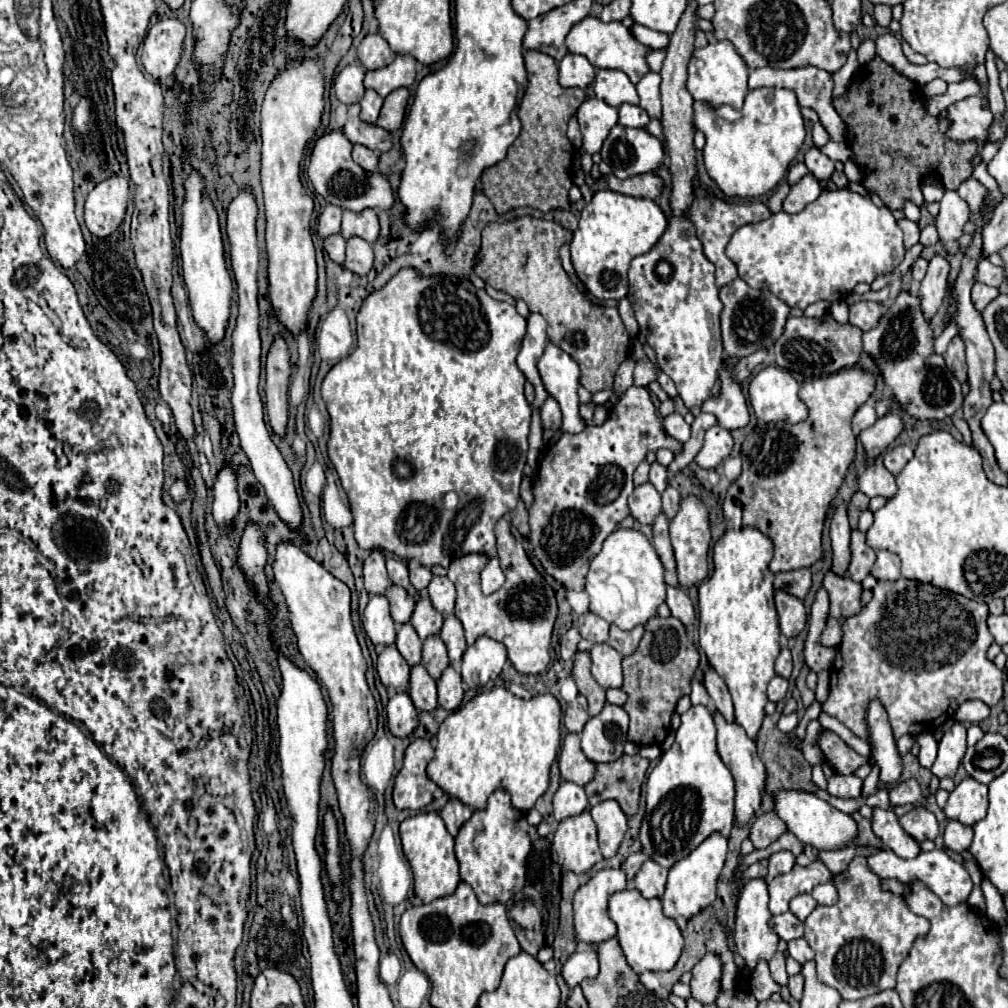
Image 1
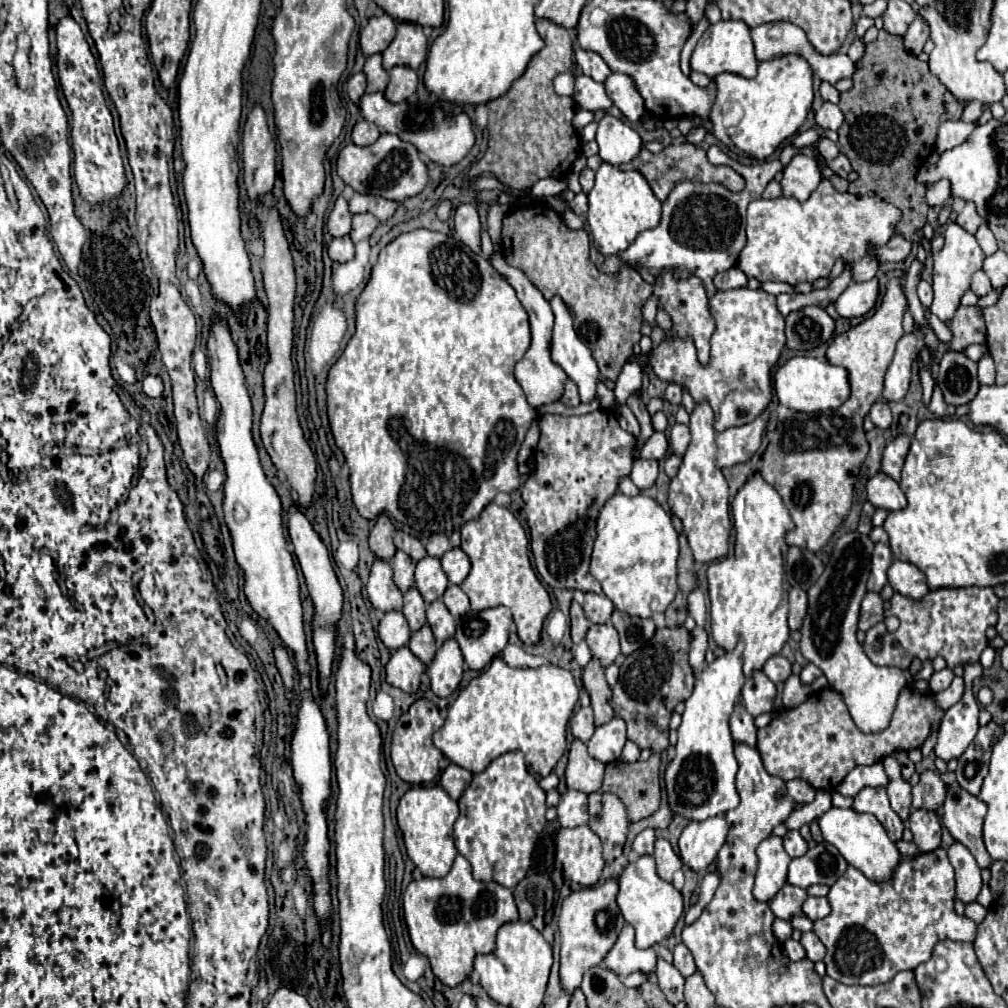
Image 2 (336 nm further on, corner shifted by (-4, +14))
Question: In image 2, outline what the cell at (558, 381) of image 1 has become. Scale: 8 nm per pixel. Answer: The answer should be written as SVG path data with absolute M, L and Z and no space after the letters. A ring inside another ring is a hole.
M559 296L551 298L555 314L555 328L551 340L551 358L565 370L565 374L579 386L581 402L589 404L597 398L599 368L591 356L591 350L577 338L573 328L573 316Z

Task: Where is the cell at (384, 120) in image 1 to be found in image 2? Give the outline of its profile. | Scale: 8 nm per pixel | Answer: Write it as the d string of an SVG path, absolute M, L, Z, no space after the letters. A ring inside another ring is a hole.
M395 66L389 70L389 86L385 88L385 98L389 102L403 102L417 90L419 78L413 68Z

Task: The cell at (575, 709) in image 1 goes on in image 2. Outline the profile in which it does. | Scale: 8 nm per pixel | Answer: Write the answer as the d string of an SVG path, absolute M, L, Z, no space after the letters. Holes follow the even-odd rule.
M579 708L579 712L571 718L571 732L577 740L581 742L589 742L589 738L595 732L595 724L593 724L593 710L591 708Z

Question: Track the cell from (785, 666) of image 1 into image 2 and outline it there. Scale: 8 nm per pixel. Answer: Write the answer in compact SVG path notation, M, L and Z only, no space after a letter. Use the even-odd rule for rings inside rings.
M781 654L771 656L771 658L763 664L763 674L765 674L771 682L775 682L775 684L785 682L785 680L789 678L789 674L791 674L791 664L789 664L789 660L783 658Z

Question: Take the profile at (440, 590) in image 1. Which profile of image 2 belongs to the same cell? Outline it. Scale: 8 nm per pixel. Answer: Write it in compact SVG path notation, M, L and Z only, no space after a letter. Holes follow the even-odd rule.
M453 548L447 554L443 554L441 556L441 566L443 566L451 584L461 584L471 570L469 556L461 548Z

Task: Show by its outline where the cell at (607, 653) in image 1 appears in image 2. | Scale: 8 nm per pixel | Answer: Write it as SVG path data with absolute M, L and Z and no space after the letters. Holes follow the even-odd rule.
M591 624L591 628L587 630L585 642L589 644L589 650L595 658L599 658L599 662L603 666L609 666L617 660L617 656L621 654L619 648L619 636L617 630L611 624Z

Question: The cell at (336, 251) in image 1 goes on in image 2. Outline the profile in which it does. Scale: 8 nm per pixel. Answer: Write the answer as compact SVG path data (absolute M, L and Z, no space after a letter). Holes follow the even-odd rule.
M349 236L343 238L333 238L333 242L329 244L329 258L335 262L349 262L355 256L355 244L351 242Z

